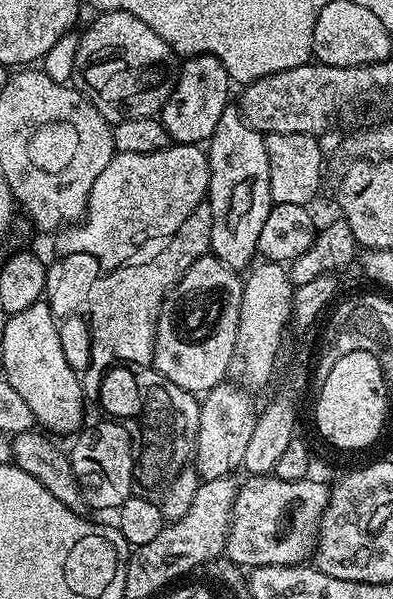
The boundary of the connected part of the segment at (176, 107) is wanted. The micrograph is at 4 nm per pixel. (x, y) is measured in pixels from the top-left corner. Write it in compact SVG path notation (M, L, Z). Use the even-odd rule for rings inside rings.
M201 54L187 57L180 64L174 90L158 117L168 131L169 141L203 145L211 140L214 126L218 126L218 118L222 118L222 110L230 107L228 87L230 87L228 71L217 56Z

